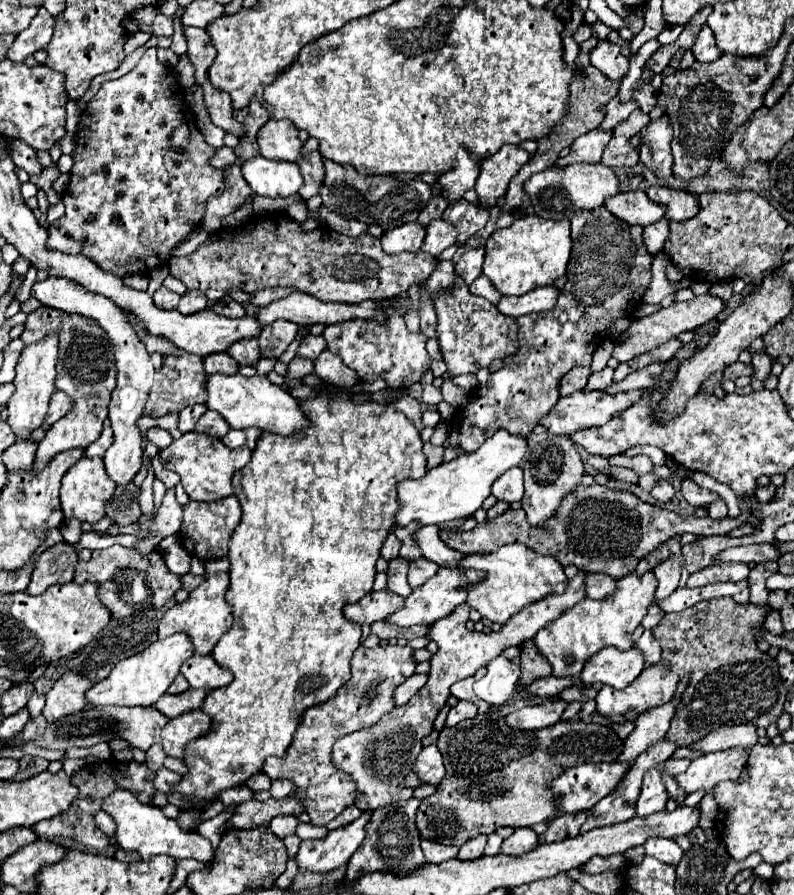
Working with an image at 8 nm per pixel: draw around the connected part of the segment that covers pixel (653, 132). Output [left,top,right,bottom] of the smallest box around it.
[639,116,673,176]

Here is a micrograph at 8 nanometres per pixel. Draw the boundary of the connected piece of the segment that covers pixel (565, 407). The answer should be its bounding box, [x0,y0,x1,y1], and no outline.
[539,390,641,436]

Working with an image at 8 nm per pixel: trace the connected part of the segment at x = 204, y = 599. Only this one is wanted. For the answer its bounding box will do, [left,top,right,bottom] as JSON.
[159,572,233,654]

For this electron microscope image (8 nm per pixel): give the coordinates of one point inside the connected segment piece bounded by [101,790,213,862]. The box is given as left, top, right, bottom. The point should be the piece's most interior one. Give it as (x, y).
(141, 827)

